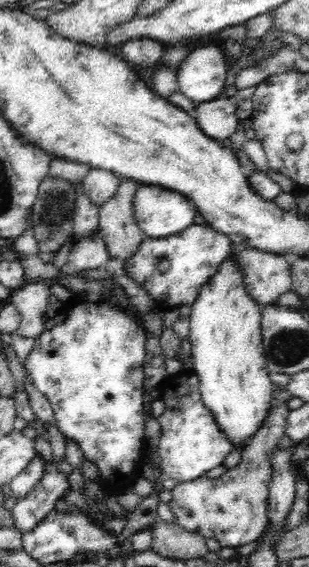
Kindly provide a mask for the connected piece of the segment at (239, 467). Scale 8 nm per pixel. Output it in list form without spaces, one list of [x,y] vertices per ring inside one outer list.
[[[275,385],[269,417],[253,435],[249,446],[242,449],[241,461],[235,467],[228,468],[216,479],[210,479],[205,474],[190,482],[179,482],[171,490],[169,505],[178,526],[205,538],[213,537],[222,548],[237,548],[264,535],[268,527],[268,493],[272,477],[269,453],[285,433],[287,415],[291,410],[286,401],[291,398],[282,385]]]

